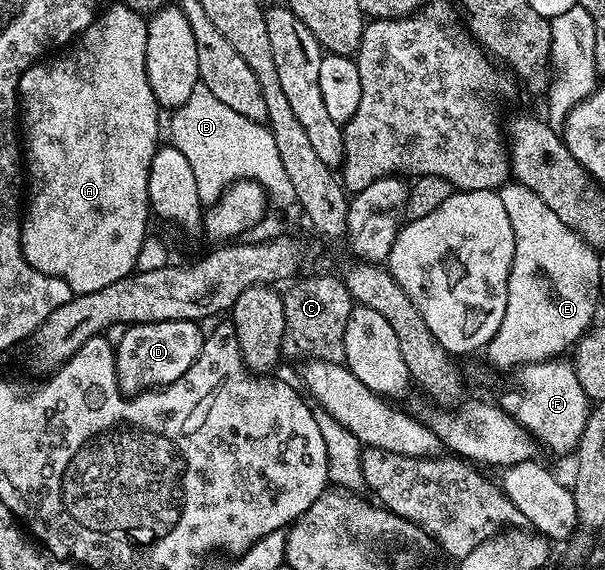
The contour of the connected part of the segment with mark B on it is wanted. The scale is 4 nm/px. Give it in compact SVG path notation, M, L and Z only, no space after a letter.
M200 83L191 91L187 101L176 108L172 115L170 142L190 162L202 204L216 203L230 184L252 179L264 188L270 209L260 222L251 228L250 240L265 242L286 236L297 219L300 220L301 210L295 197L295 189L288 180L279 149L275 146L275 139L268 126L253 122L235 109L228 108L219 97L215 97Z

